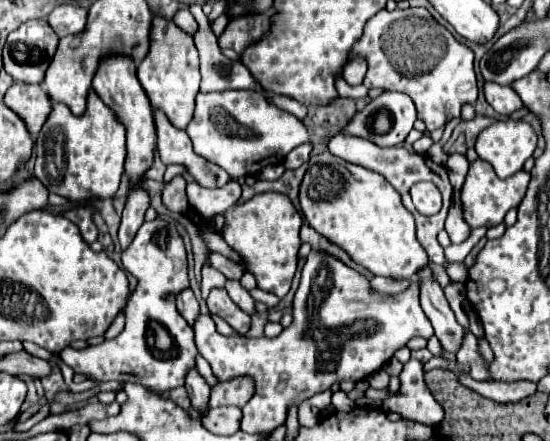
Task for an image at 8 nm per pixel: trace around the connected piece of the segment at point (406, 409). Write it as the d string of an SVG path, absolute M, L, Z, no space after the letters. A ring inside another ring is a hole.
M410 359L400 373L400 381L400 395L386 399L382 403L382 409L402 413L402 417L414 419L424 425L436 425L442 419L444 411L422 381L422 363Z

